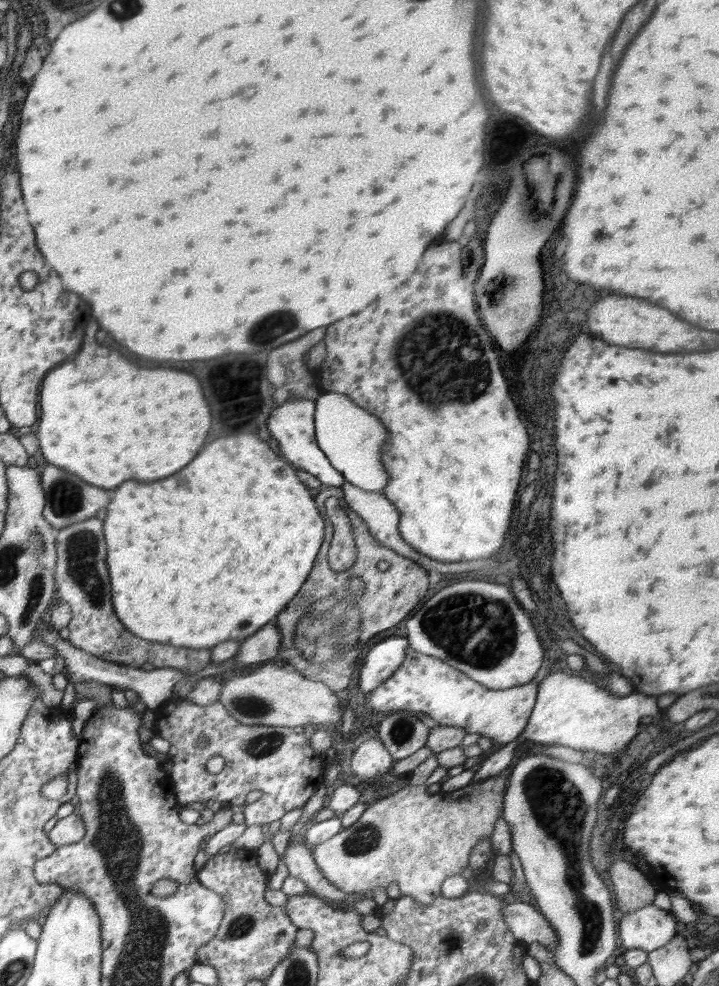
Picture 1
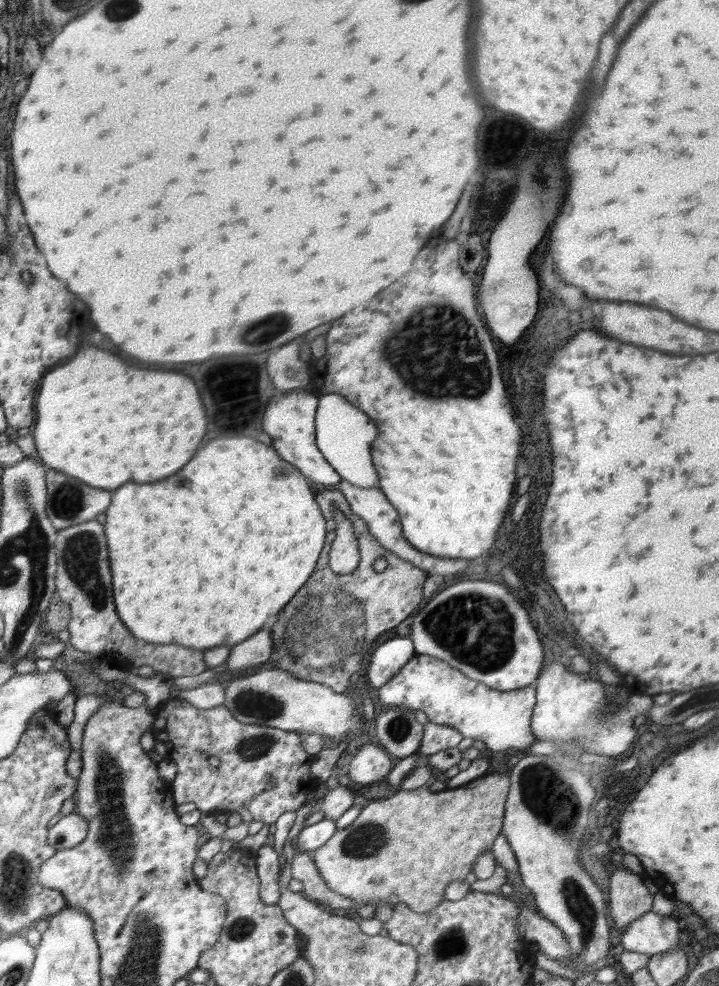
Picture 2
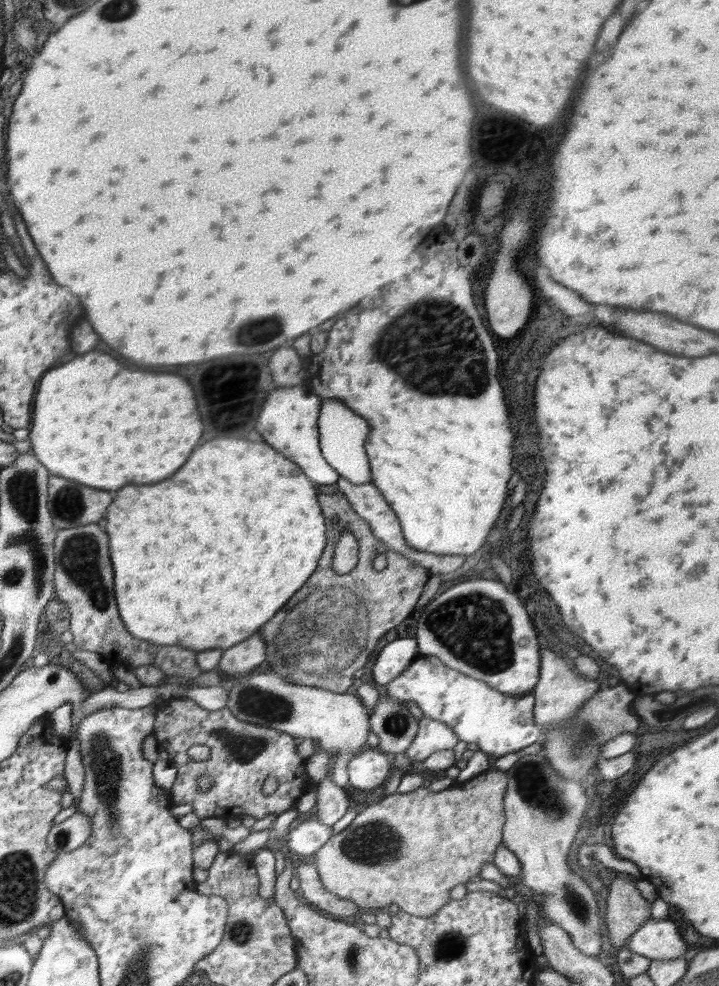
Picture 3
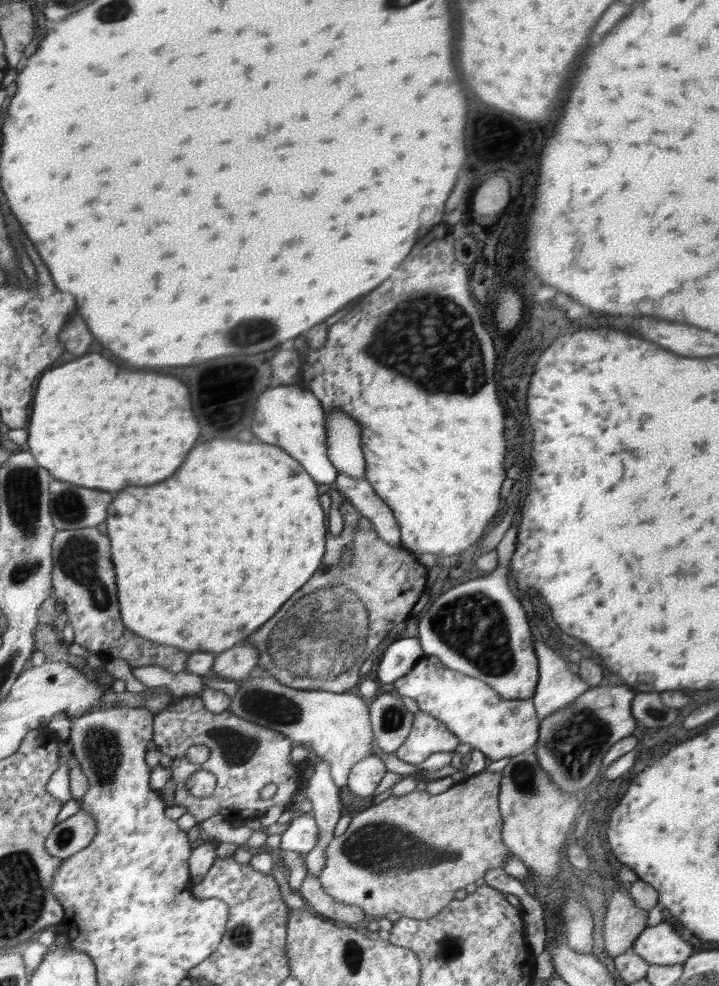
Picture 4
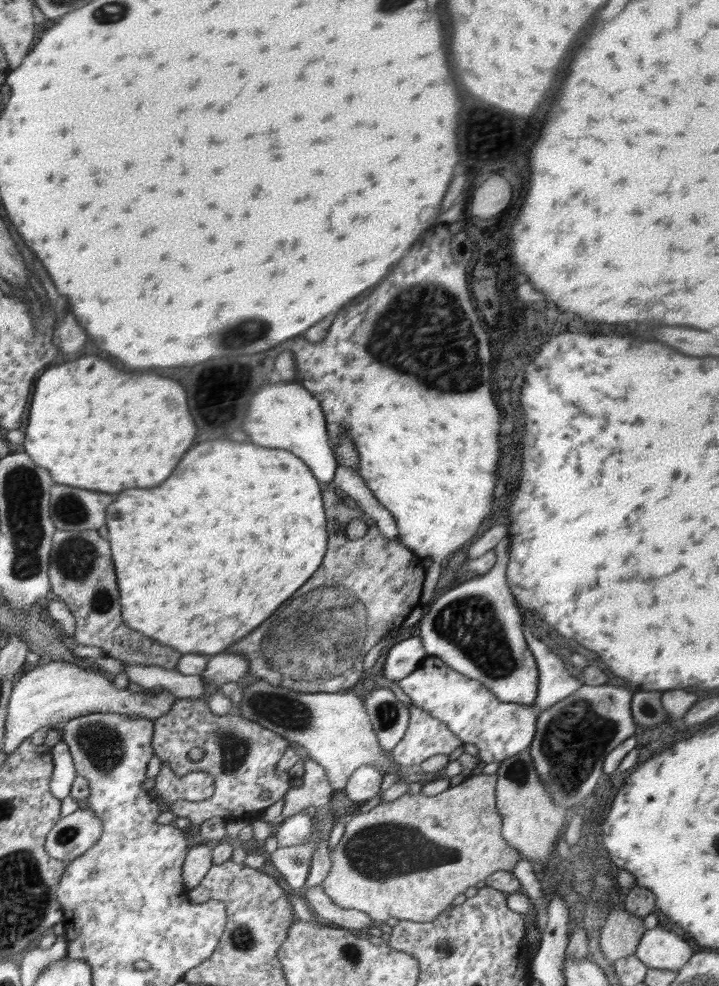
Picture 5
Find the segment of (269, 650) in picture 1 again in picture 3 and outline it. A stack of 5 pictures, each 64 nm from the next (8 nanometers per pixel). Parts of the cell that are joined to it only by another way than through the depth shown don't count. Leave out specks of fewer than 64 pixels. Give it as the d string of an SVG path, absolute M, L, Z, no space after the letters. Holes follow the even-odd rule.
M260 633L253 634L242 642L224 650L217 671L223 671L229 675L250 673L256 666L262 664L266 658L266 641Z

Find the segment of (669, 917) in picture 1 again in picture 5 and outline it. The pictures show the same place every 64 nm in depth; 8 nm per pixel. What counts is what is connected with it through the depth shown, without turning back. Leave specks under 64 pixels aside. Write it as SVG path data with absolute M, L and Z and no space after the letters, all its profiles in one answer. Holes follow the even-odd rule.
M657 926L642 935L635 955L647 968L680 970L695 952L692 941Z

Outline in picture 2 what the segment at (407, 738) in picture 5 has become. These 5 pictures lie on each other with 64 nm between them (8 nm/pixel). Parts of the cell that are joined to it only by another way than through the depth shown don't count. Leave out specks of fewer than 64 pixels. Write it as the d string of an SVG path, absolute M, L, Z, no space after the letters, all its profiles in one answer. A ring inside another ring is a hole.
M428 722L424 725L424 736L416 753L420 753L420 756L430 756L440 750L458 746L462 739L460 731L444 724Z

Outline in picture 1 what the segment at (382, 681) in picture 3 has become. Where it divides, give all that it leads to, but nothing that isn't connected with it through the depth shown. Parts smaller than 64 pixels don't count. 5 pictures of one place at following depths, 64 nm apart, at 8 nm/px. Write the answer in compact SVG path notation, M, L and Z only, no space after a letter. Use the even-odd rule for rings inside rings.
M400 636L388 637L372 646L360 666L358 690L366 694L390 678L402 665L408 646L407 638Z

